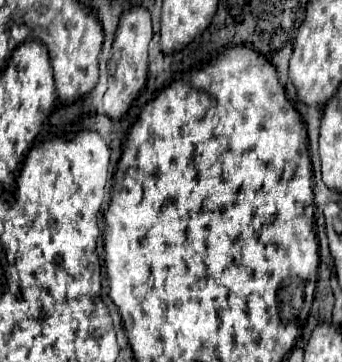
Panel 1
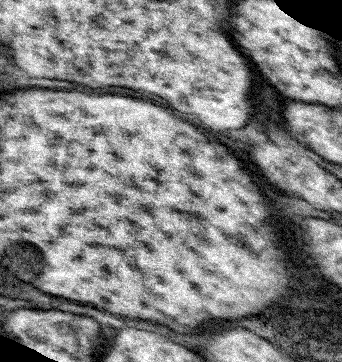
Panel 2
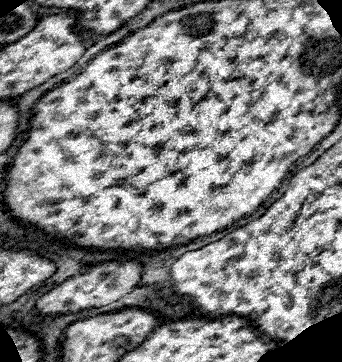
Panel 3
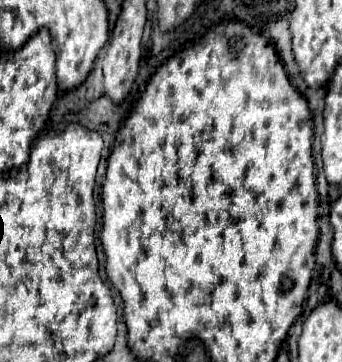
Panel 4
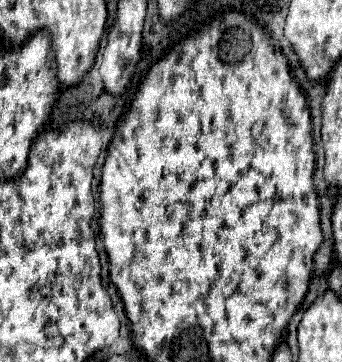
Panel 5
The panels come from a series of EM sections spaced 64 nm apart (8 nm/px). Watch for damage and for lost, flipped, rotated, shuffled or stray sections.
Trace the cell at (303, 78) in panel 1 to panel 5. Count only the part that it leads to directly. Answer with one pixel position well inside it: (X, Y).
(328, 14)

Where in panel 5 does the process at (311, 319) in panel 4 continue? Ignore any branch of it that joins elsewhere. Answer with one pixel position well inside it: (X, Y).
(326, 334)

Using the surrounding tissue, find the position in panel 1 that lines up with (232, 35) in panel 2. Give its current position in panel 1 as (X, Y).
(13, 170)

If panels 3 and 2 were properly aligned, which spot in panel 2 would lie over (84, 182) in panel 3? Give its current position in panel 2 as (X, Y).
(225, 249)

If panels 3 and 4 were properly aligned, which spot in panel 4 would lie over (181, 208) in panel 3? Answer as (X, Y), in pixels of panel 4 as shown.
(143, 175)

